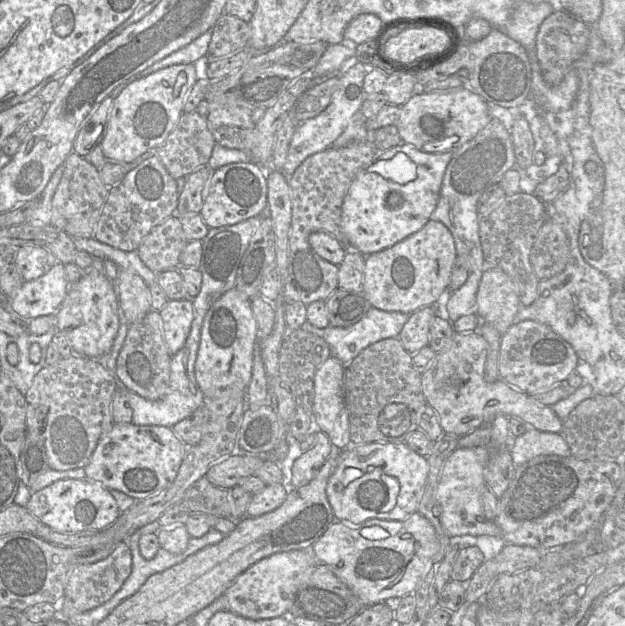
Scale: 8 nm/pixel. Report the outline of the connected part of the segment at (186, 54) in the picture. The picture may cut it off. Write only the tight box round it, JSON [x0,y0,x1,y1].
[111,31,211,98]

